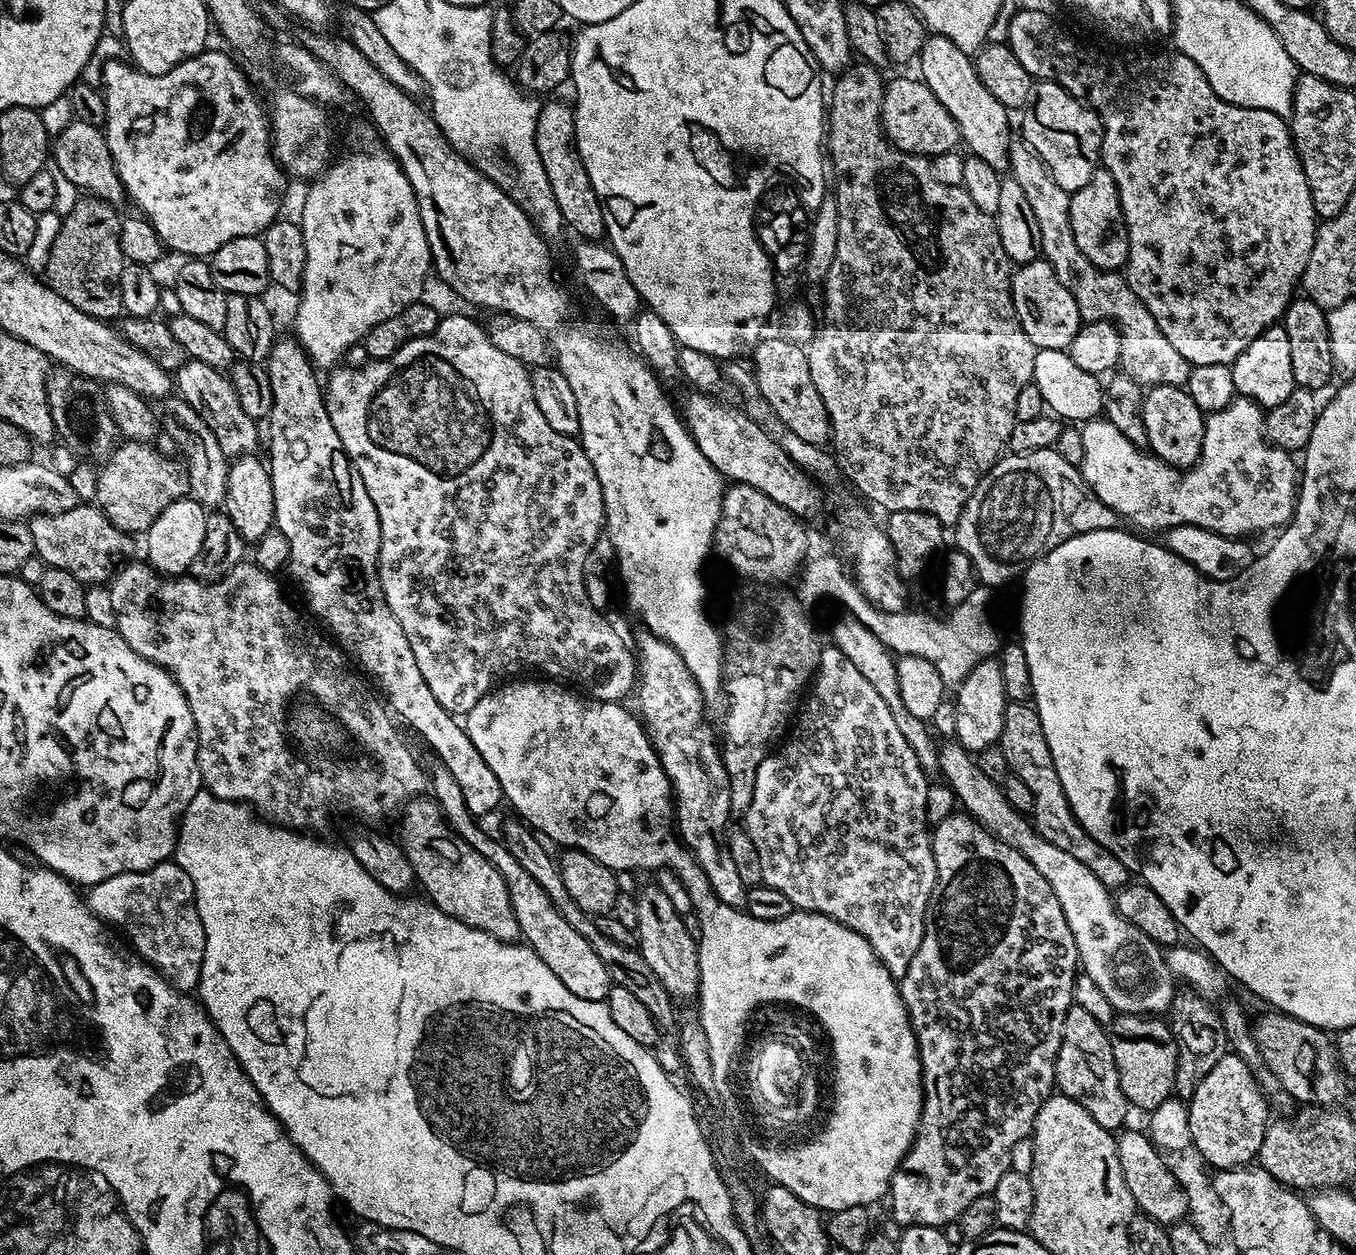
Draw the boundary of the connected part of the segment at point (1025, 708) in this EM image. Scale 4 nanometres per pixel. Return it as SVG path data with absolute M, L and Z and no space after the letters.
M1008 703L1002 718L1002 734L998 746L1002 754L1006 754L1009 773L1017 776L1030 790L1030 816L1036 831L1045 840L1054 842L1054 846L1059 846L1066 850L1066 854L1082 862L1082 866L1086 866L1086 870L1090 870L1090 874L1094 874L1094 878L1098 878L1098 882L1102 882L1102 886L1109 890L1122 888L1129 883L1127 866L1118 862L1118 858L1114 858L1114 854L1106 850L1102 842L1098 842L1077 822L1062 790L1062 778L1058 778L1058 770L1054 770L1054 758L1050 754L1050 746L1046 746L1046 734L1042 734L1042 722L1031 703Z

